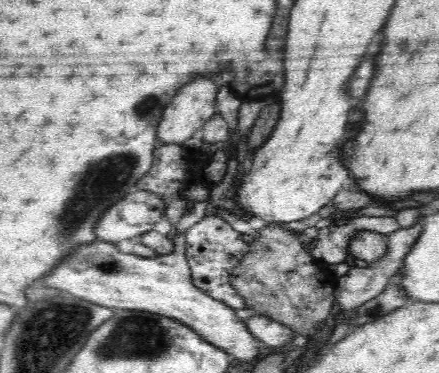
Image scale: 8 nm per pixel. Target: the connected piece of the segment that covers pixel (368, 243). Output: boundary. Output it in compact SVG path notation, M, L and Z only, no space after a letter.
M357 231L349 241L350 253L365 262L380 261L388 251L388 236L374 231Z

